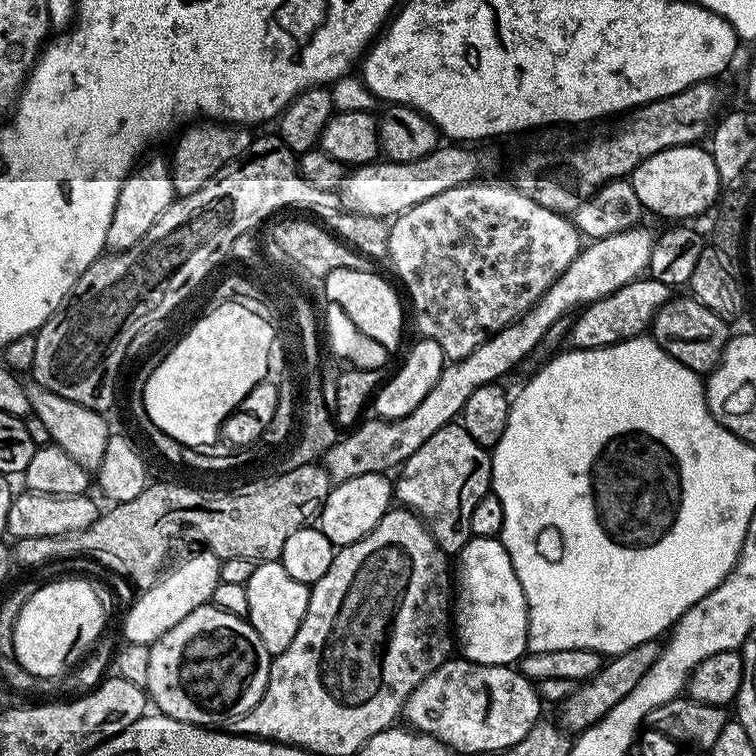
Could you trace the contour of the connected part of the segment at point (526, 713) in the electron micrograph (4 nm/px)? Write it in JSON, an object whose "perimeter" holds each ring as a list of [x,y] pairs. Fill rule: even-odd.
{"perimeter":[[[449,658],[434,670],[410,694],[402,713],[415,731],[424,732],[442,741],[453,753],[492,752],[499,754],[510,746],[522,742],[526,734],[541,719],[542,701],[537,685],[525,678],[523,672],[502,664],[475,664],[473,660]]]}

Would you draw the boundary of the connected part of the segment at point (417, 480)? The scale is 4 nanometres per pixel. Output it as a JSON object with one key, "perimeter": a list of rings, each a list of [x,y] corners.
{"perimeter":[[[453,422],[442,426],[442,430],[438,430],[438,434],[430,434],[430,438],[426,438],[426,442],[422,442],[422,446],[418,446],[418,450],[414,450],[414,454],[410,454],[410,458],[399,465],[398,473],[399,472],[400,477],[395,477],[394,480],[395,499],[399,501],[403,507],[409,508],[410,511],[415,512],[416,515],[423,520],[424,525],[428,528],[428,532],[434,538],[434,542],[445,554],[459,554],[466,546],[466,542],[473,537],[472,531],[470,530],[470,517],[474,514],[474,506],[478,506],[478,502],[492,487],[492,457],[489,449],[483,448],[478,442],[474,442],[474,438],[470,438],[470,434],[464,429],[463,423]]]}

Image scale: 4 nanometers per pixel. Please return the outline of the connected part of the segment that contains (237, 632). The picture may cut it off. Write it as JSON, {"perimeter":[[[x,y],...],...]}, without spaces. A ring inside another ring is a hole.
{"perimeter":[[[209,602],[152,641],[146,691],[163,715],[201,726],[224,726],[258,706],[273,659],[245,617],[226,614]]]}

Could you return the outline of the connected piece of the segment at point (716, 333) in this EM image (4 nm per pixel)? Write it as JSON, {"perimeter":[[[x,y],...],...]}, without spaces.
{"perimeter":[[[677,295],[663,304],[658,314],[652,319],[651,339],[670,354],[682,366],[697,374],[707,374],[720,363],[724,357],[724,348],[730,339],[729,321],[718,318],[714,310],[702,306],[702,302],[692,299],[691,295]]]}

